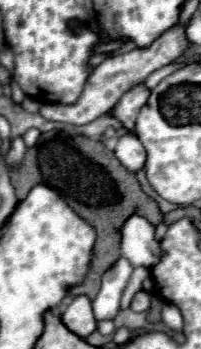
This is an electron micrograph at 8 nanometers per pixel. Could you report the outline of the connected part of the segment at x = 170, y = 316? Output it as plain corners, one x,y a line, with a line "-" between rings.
167,302
167,304
163,306
163,310
161,310
161,320
163,320
169,328
173,328
173,330
181,330
181,328
183,328
183,316
181,316
179,308
177,308
175,304
171,304
171,302

